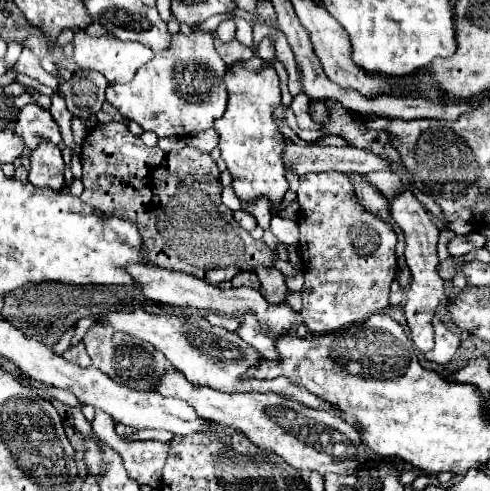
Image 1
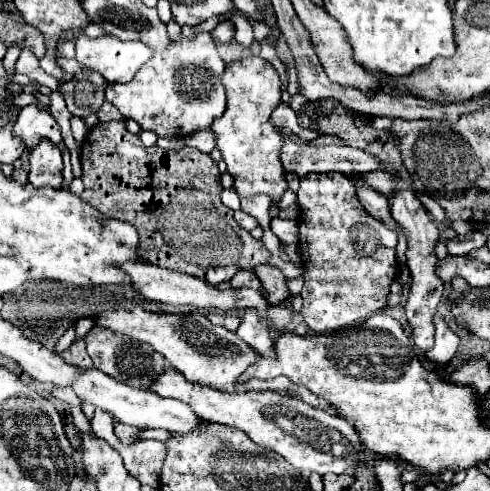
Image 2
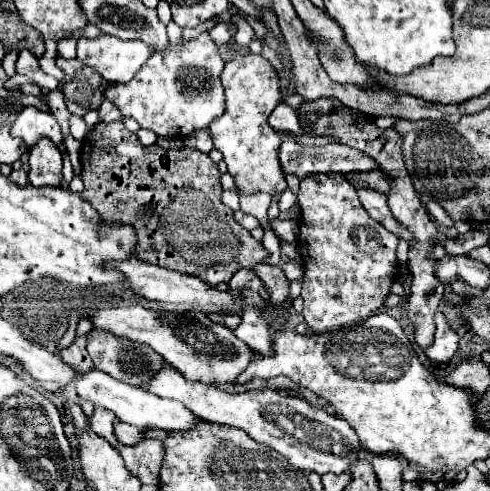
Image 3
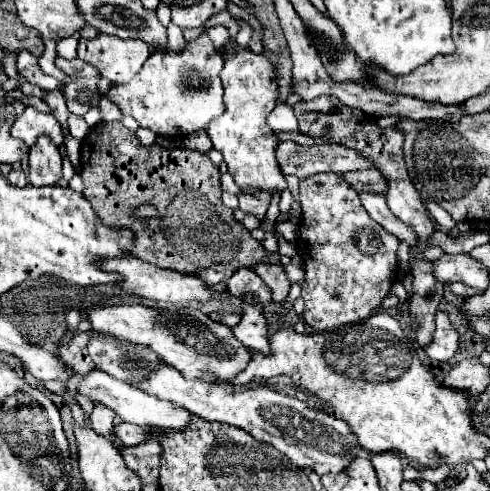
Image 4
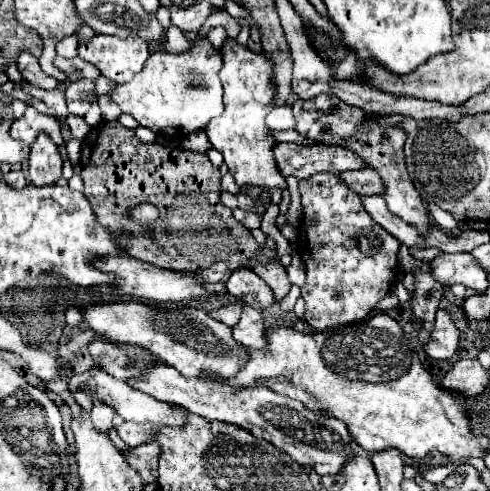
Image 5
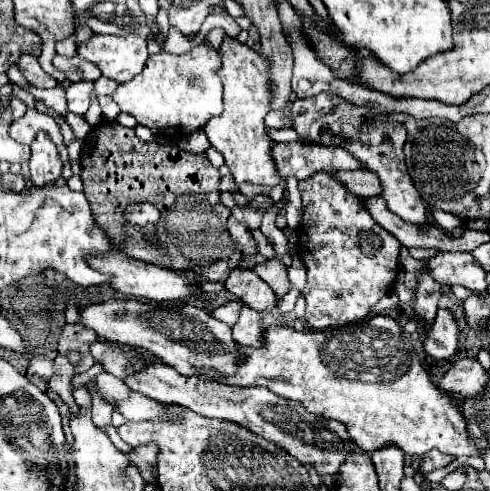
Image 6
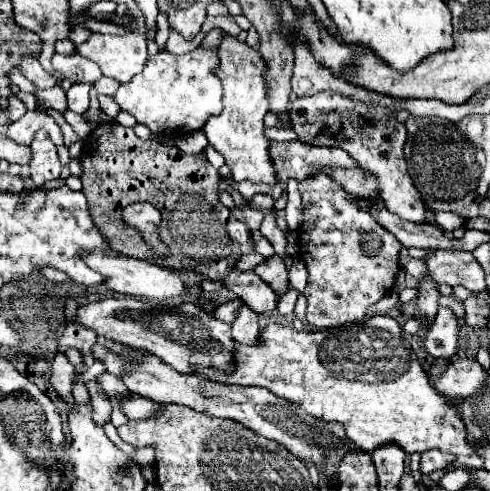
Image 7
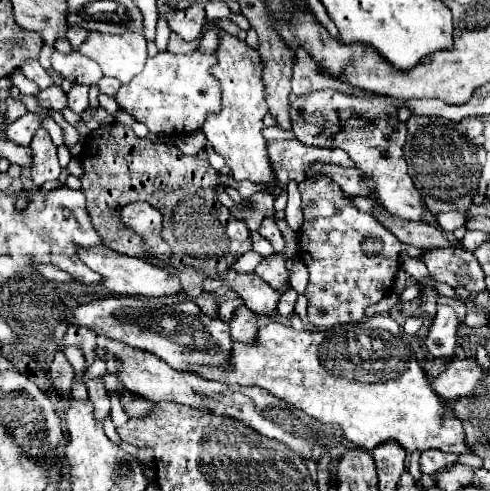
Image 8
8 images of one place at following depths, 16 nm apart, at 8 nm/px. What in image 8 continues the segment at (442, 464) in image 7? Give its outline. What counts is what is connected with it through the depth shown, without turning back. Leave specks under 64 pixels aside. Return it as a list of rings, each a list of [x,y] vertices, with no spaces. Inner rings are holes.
[[[430,449],[421,453],[419,465],[424,474],[432,474],[444,466],[456,462],[458,456],[451,453],[444,453],[438,449]]]

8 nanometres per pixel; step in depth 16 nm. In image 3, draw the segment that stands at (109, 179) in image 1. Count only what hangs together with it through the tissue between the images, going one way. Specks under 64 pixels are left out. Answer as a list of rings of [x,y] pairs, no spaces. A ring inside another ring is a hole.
[[[98,122],[82,142],[80,152],[82,162],[82,182],[84,192],[82,198],[98,210],[100,218],[106,222],[118,220],[132,224],[138,232],[136,254],[140,260],[170,268],[184,274],[194,274],[208,284],[228,282],[240,268],[254,268],[260,262],[270,258],[270,252],[262,246],[262,242],[254,240],[248,230],[236,226],[234,212],[220,202],[222,186],[218,166],[210,160],[208,154],[202,154],[194,148],[182,150],[164,150],[158,144],[144,146],[136,134],[124,128],[122,122]],[[144,206],[152,206],[156,214],[140,214]]]

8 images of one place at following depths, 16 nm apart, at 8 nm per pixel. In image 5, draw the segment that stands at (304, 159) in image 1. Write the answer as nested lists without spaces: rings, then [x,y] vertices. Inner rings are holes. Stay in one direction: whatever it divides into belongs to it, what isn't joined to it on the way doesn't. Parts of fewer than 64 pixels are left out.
[[[280,142],[274,148],[278,168],[282,176],[308,178],[318,172],[346,172],[346,170],[364,170],[368,162],[360,160],[352,150],[340,148],[336,144],[314,144],[300,146],[296,142]]]

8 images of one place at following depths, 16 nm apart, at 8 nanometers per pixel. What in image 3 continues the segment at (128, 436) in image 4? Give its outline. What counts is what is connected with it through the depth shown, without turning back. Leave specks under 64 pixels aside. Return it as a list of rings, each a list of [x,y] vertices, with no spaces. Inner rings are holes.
[[[116,424],[114,426],[114,434],[120,438],[122,444],[136,444],[142,440],[142,434],[144,430],[142,428],[136,428],[136,426],[130,426],[130,424]]]

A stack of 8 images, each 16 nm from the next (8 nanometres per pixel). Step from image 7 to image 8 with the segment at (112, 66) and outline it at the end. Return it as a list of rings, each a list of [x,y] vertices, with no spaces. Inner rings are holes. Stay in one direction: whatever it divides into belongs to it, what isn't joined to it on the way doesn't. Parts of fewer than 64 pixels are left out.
[[[90,32],[88,40],[80,44],[80,54],[98,62],[104,76],[112,76],[122,84],[140,74],[148,58],[146,38],[136,32],[128,32],[128,36]]]

